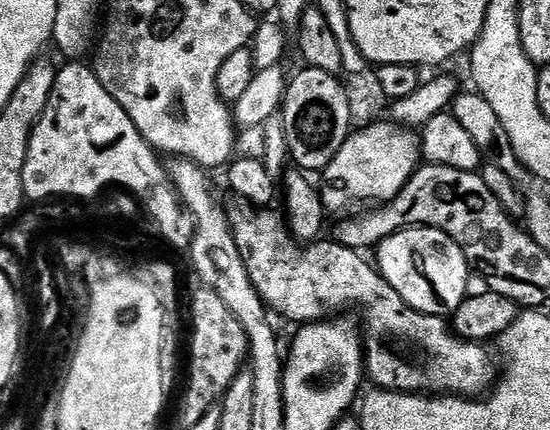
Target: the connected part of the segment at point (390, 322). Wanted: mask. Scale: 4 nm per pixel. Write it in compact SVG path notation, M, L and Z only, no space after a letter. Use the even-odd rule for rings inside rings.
M245 201L235 204L228 211L230 229L240 249L240 257L248 269L248 277L263 303L273 310L275 307L294 325L334 317L341 307L363 307L366 310L366 331L370 336L364 339L364 371L369 382L370 379L374 382L371 384L375 388L403 393L453 393L463 397L478 397L491 390L496 371L494 375L494 359L482 348L485 346L481 342L455 335L443 316L425 315L412 309L402 300L400 293L388 285L377 266L373 262L365 263L361 259L363 256L353 246L315 241L305 248L306 255L302 255L303 248L292 238L281 214L273 215L270 209L255 209Z

